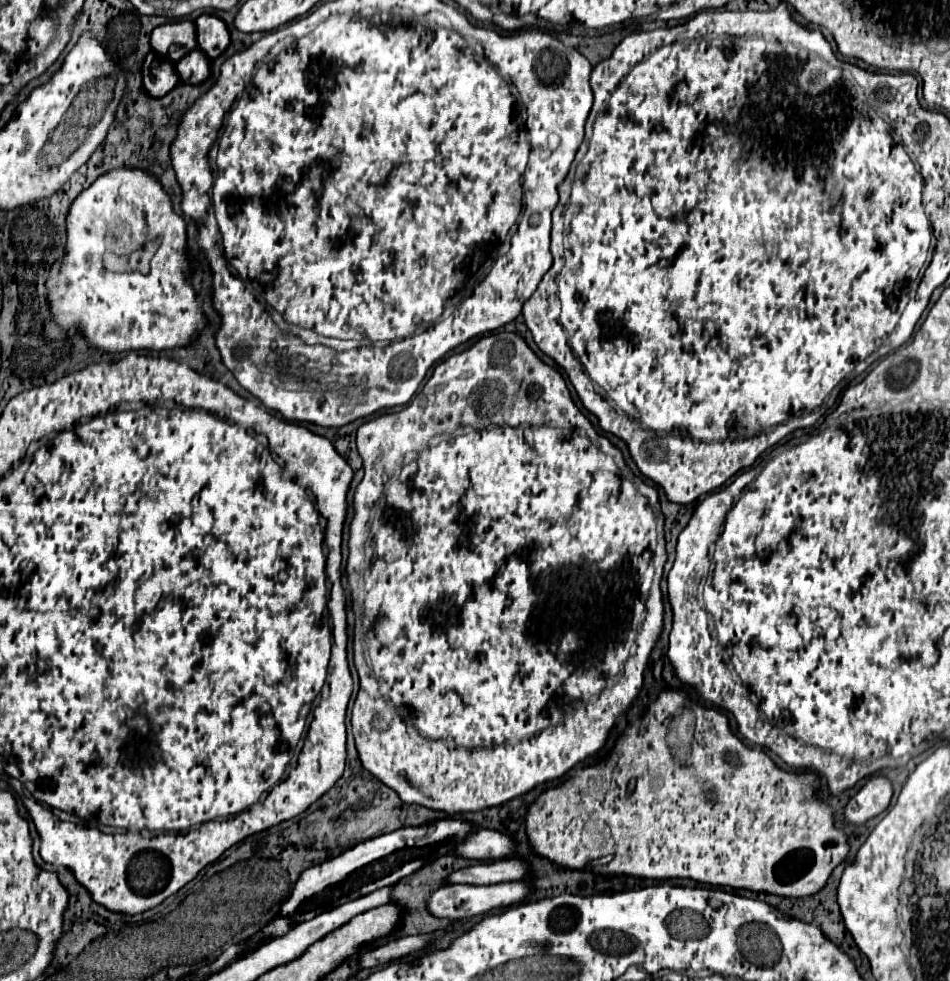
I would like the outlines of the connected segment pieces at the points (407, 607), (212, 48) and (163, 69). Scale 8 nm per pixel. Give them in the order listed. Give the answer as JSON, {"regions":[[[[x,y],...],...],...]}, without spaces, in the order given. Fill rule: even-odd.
{"regions":[[[[491,333],[483,339],[479,339],[473,347],[469,347],[467,351],[463,353],[455,353],[451,357],[447,357],[443,363],[439,363],[433,371],[433,375],[429,377],[429,381],[425,383],[425,387],[421,389],[421,393],[405,406],[399,413],[389,413],[389,415],[383,415],[383,417],[375,417],[367,423],[363,423],[357,431],[357,449],[385,449],[385,453],[393,453],[393,467],[395,469],[402,469],[404,457],[408,452],[417,452],[419,457],[403,467],[401,475],[397,475],[395,479],[393,477],[385,477],[385,473],[381,473],[381,477],[363,477],[363,481],[359,483],[357,487],[357,493],[354,493],[354,517],[350,524],[350,538],[349,538],[349,558],[346,566],[346,574],[348,578],[349,587],[351,587],[351,595],[353,595],[353,611],[355,611],[355,629],[353,636],[353,652],[354,652],[354,664],[357,667],[357,673],[359,681],[361,681],[361,687],[359,687],[359,693],[357,693],[357,699],[355,699],[355,705],[353,705],[353,737],[355,737],[355,747],[357,747],[357,753],[359,753],[359,759],[363,763],[363,767],[373,773],[383,785],[387,785],[389,789],[393,789],[401,801],[405,805],[423,805],[427,809],[433,809],[433,811],[445,811],[449,817],[455,817],[459,813],[469,813],[469,811],[481,811],[481,809],[487,809],[487,807],[495,807],[495,805],[501,805],[513,797],[519,797],[519,795],[525,795],[527,791],[531,791],[535,785],[539,783],[545,783],[545,781],[551,781],[551,779],[559,779],[563,777],[569,769],[573,769],[577,763],[581,763],[583,759],[587,759],[589,755],[597,753],[605,741],[607,741],[607,733],[611,731],[611,727],[615,725],[615,719],[621,711],[625,711],[635,699],[637,699],[637,693],[643,685],[643,671],[647,667],[647,657],[653,649],[653,645],[657,643],[659,639],[659,633],[661,633],[661,627],[663,627],[663,599],[661,599],[661,589],[659,589],[659,583],[661,583],[661,571],[663,567],[653,567],[653,555],[655,555],[655,515],[653,511],[659,509],[659,499],[657,499],[657,489],[643,483],[639,477],[635,477],[633,473],[629,471],[623,471],[629,479],[621,477],[619,475],[619,469],[617,465],[621,467],[621,455],[617,453],[617,449],[599,449],[597,443],[593,443],[589,437],[585,437],[583,433],[577,431],[577,427],[571,425],[571,421],[587,421],[585,417],[581,419],[583,413],[579,413],[579,409],[575,407],[571,395],[569,395],[569,389],[565,385],[565,379],[549,365],[545,365],[529,347],[527,343],[515,335],[515,333]],[[465,425],[471,425],[471,427],[479,427],[479,425],[487,425],[481,433],[467,433],[467,435],[459,435],[459,437],[449,437],[447,441],[441,441],[441,445],[437,447],[428,447],[431,438],[438,434],[448,432],[453,433],[453,429],[457,427],[465,427]]],[[[201,15],[195,19],[195,35],[197,35],[197,47],[209,57],[219,57],[227,45],[229,45],[229,31],[225,23],[213,15]]],[[[153,51],[149,53],[149,57],[145,57],[141,75],[143,75],[145,93],[155,99],[163,97],[177,85],[177,75],[173,73],[173,63],[165,61],[163,57],[157,57],[157,53],[153,53]]]]}

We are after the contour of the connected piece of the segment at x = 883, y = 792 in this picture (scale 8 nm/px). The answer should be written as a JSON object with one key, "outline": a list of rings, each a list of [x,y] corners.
{"outline":[[[875,775],[847,803],[847,807],[843,809],[845,819],[853,825],[863,825],[865,821],[883,813],[889,807],[891,797],[893,797],[893,783],[885,775]]]}

